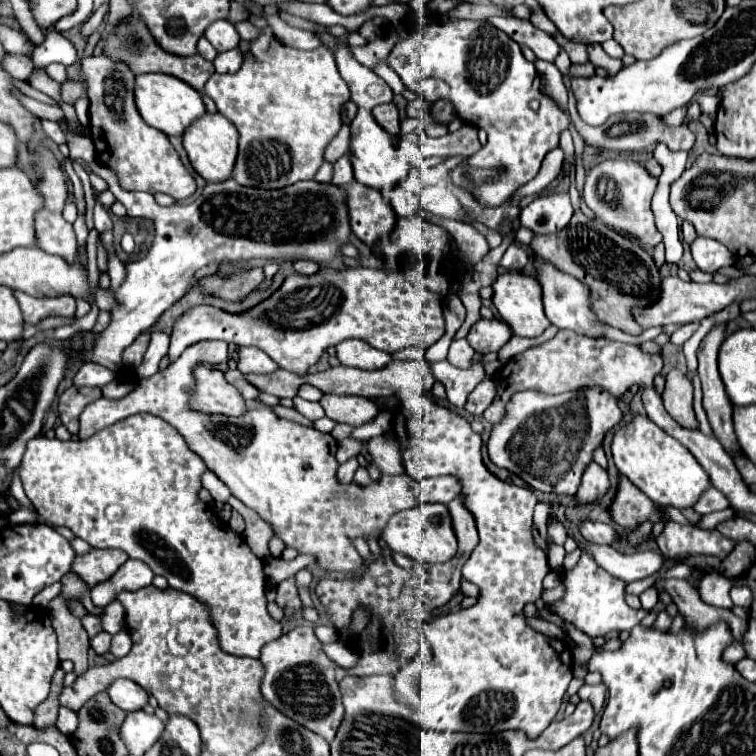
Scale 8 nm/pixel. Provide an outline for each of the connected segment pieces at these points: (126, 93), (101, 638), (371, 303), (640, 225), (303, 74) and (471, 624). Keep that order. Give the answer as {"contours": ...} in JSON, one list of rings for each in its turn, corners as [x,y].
{"contours":[[[[93,54],[83,58],[83,72],[89,82],[89,136],[95,144],[99,164],[113,168],[125,190],[163,192],[175,200],[189,198],[195,192],[195,180],[179,160],[169,138],[143,122],[133,98],[135,74],[129,66],[107,54]]],[[[99,632],[97,636],[91,638],[91,648],[93,648],[97,654],[109,652],[109,646],[111,646],[111,634],[107,634],[107,632]]],[[[321,268],[317,274],[311,274],[311,276],[293,274],[293,276],[287,276],[281,288],[275,290],[269,298],[265,298],[263,302],[259,302],[257,306],[241,314],[231,314],[211,304],[199,304],[199,306],[185,310],[173,322],[169,358],[173,362],[187,346],[195,342],[223,340],[239,348],[241,346],[261,348],[281,368],[291,370],[295,374],[307,374],[307,368],[317,364],[329,346],[337,346],[339,342],[347,338],[359,338],[367,342],[369,346],[389,352],[389,354],[403,350],[407,346],[417,346],[417,348],[427,350],[443,336],[445,322],[443,322],[443,312],[441,312],[443,298],[439,294],[429,292],[421,284],[421,278],[423,276],[417,268],[407,268],[405,272],[385,272],[385,270],[371,270],[371,268],[347,268],[347,270]]],[[[603,160],[585,174],[583,200],[587,208],[595,212],[607,224],[623,228],[637,236],[645,248],[655,248],[661,242],[661,232],[655,226],[651,212],[651,196],[655,192],[657,180],[645,170],[643,164],[633,160]]],[[[265,26],[261,28],[261,34],[249,42],[241,42],[239,44],[239,50],[241,50],[241,56],[243,56],[243,64],[237,72],[233,74],[211,74],[211,78],[207,80],[205,88],[203,88],[203,94],[209,96],[215,104],[217,104],[217,110],[229,120],[235,124],[235,128],[239,130],[239,156],[237,156],[237,164],[235,164],[235,170],[233,170],[233,178],[243,184],[243,186],[255,186],[255,188],[267,188],[267,190],[275,190],[275,188],[283,188],[283,186],[289,186],[289,184],[295,184],[299,180],[311,180],[319,166],[323,164],[323,152],[327,148],[327,144],[337,136],[339,128],[341,128],[341,106],[349,100],[349,88],[345,84],[345,80],[341,78],[337,66],[335,66],[335,58],[333,58],[333,52],[325,46],[319,46],[317,50],[313,52],[307,52],[307,50],[297,50],[293,46],[287,46],[283,40],[279,40],[275,34],[273,34],[273,28],[271,26]]],[[[417,380],[417,386],[415,386],[413,394],[401,392],[397,396],[401,400],[403,412],[407,416],[407,438],[401,442],[405,472],[411,478],[415,478],[415,480],[425,480],[425,478],[431,478],[431,476],[445,476],[445,474],[453,474],[453,476],[461,478],[461,482],[463,482],[463,490],[461,492],[465,494],[465,506],[473,512],[473,516],[477,520],[477,530],[479,530],[479,544],[475,546],[475,550],[471,552],[469,560],[463,566],[463,578],[469,580],[469,582],[473,582],[473,584],[477,584],[481,588],[481,596],[479,596],[479,600],[477,600],[475,606],[465,608],[465,610],[459,610],[459,612],[453,612],[453,614],[439,616],[433,622],[427,622],[423,626],[425,636],[431,642],[431,652],[433,654],[427,656],[423,652],[419,652],[407,666],[403,666],[395,674],[395,690],[397,690],[397,696],[399,696],[401,702],[411,704],[413,708],[417,708],[421,712],[427,712],[427,728],[431,728],[431,730],[449,730],[449,732],[503,732],[503,730],[523,730],[529,738],[537,738],[555,720],[555,714],[561,708],[561,700],[563,700],[563,696],[567,692],[567,686],[573,680],[573,658],[571,658],[571,650],[567,648],[567,644],[565,644],[565,650],[563,648],[559,650],[559,646],[557,646],[559,642],[557,640],[553,640],[553,644],[551,644],[551,638],[547,638],[545,634],[541,634],[535,628],[531,628],[527,624],[527,620],[525,620],[525,604],[537,602],[541,598],[541,594],[543,594],[543,578],[549,572],[549,568],[547,568],[547,556],[545,556],[543,550],[539,550],[535,546],[533,536],[531,536],[531,520],[533,520],[533,508],[537,504],[537,498],[535,498],[535,494],[533,494],[531,488],[523,488],[523,486],[515,486],[515,484],[503,482],[495,474],[491,474],[489,468],[483,462],[483,454],[481,454],[483,442],[481,442],[481,436],[471,430],[469,422],[463,416],[451,412],[449,408],[443,408],[438,403],[435,404],[432,397],[427,397],[429,394],[431,394],[431,390],[429,392],[419,392],[419,380]]]]}

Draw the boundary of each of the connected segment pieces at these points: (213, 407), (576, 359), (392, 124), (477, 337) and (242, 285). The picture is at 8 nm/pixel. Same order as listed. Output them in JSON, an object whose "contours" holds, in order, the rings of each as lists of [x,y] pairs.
{"contours":[[[[201,364],[195,368],[195,378],[197,392],[191,400],[193,410],[201,410],[207,414],[219,412],[227,416],[241,416],[247,412],[245,398],[233,384],[225,380],[221,370]]],[[[559,330],[553,340],[547,340],[539,346],[533,346],[511,360],[507,360],[493,376],[495,398],[491,406],[483,412],[483,418],[491,424],[497,424],[505,418],[505,406],[513,394],[521,390],[537,390],[545,394],[563,394],[567,390],[581,390],[597,386],[615,394],[619,400],[631,386],[647,386],[661,372],[663,358],[659,354],[647,354],[635,344],[613,342],[607,338],[587,338],[573,334],[571,330]]],[[[393,102],[375,106],[373,116],[389,134],[399,134],[399,108]]],[[[479,320],[471,326],[469,334],[467,334],[467,342],[471,344],[471,348],[479,354],[487,354],[487,352],[497,352],[503,344],[509,342],[509,338],[513,336],[513,332],[509,330],[509,326],[503,320]]],[[[254,267],[247,272],[241,272],[233,278],[219,278],[219,276],[207,276],[201,280],[201,288],[205,292],[217,294],[228,301],[243,300],[255,286],[259,286],[265,280],[263,268]]]]}

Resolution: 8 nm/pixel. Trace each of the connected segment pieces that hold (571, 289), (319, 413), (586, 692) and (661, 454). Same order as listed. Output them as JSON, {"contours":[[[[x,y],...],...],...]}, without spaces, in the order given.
{"contours":[[[[505,218],[503,226],[501,226],[501,236],[503,238],[511,238],[513,246],[519,246],[521,250],[525,250],[525,254],[529,256],[529,260],[539,260],[539,270],[537,270],[537,282],[541,284],[543,290],[543,306],[545,306],[545,314],[549,318],[551,324],[555,324],[557,328],[593,328],[595,332],[595,314],[591,310],[591,296],[587,292],[587,286],[581,284],[581,280],[565,274],[563,270],[557,270],[557,266],[553,266],[549,260],[541,258],[539,254],[535,254],[535,250],[527,244],[517,242],[515,234],[513,234],[513,224],[509,222],[509,218]]],[[[295,396],[295,398],[293,398],[293,404],[295,404],[295,410],[301,412],[303,416],[307,416],[309,420],[325,418],[325,410],[321,408],[319,402],[309,402],[309,400],[303,400],[303,398]]],[[[583,684],[577,692],[581,696],[581,700],[589,700],[593,706],[595,706],[595,712],[599,712],[604,707],[605,703],[605,686],[599,684],[599,686],[589,686],[589,684]]],[[[635,416],[623,426],[615,434],[611,450],[617,470],[659,506],[675,506],[679,510],[693,508],[701,494],[711,488],[709,474],[705,474],[693,454],[645,416]]]]}

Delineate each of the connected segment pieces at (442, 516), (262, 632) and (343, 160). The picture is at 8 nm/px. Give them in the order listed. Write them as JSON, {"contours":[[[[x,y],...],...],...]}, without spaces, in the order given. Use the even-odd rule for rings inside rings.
{"contours":[[[[423,504],[417,508],[397,512],[387,522],[383,540],[389,544],[393,552],[405,554],[415,562],[427,562],[427,564],[443,564],[457,552],[457,536],[453,534],[453,524],[445,504]]],[[[135,414],[129,416],[125,420],[115,422],[113,426],[97,432],[95,436],[87,438],[87,440],[49,440],[47,436],[37,436],[27,444],[27,450],[23,454],[23,464],[21,464],[21,480],[23,480],[23,488],[27,498],[33,502],[35,510],[39,512],[39,516],[43,520],[47,520],[53,526],[67,526],[77,538],[83,538],[85,542],[89,542],[93,548],[119,548],[123,552],[129,554],[129,558],[137,558],[143,560],[155,574],[161,574],[167,578],[169,586],[181,592],[189,592],[191,596],[195,596],[197,600],[205,602],[211,608],[211,620],[219,630],[219,644],[227,654],[233,656],[259,656],[263,644],[275,640],[281,636],[281,624],[275,622],[269,612],[267,612],[267,600],[265,600],[265,584],[267,578],[263,574],[263,560],[257,558],[249,546],[245,544],[245,540],[235,534],[227,524],[223,524],[213,510],[209,510],[209,506],[205,502],[199,500],[199,490],[201,486],[201,476],[207,472],[205,462],[201,462],[201,458],[197,454],[193,454],[193,450],[189,450],[185,438],[165,420],[153,416],[153,414]]],[[[349,152],[343,154],[337,162],[335,162],[335,176],[333,176],[333,184],[337,186],[343,186],[343,184],[349,184],[353,182],[353,166],[351,166],[351,158],[349,158]]]]}

